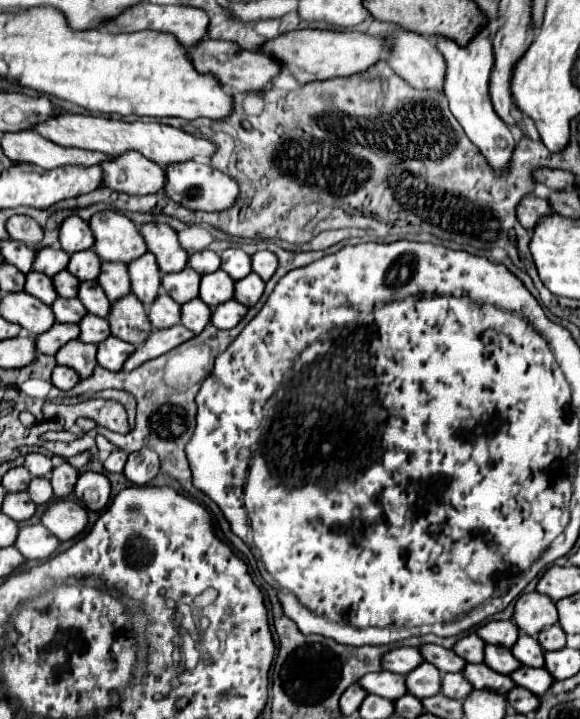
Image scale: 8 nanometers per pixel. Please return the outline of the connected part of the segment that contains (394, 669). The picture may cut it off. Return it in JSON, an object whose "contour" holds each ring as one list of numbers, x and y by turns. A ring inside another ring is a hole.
{"contour":[[397,647,393,651,389,651,383,659,383,669,391,671,391,673,401,673,407,675,411,673,415,667,419,667,423,663,423,655,417,647]]}

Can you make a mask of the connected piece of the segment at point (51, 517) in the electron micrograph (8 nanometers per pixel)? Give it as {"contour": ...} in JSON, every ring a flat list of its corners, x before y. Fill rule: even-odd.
{"contour":[[61,499,47,509,47,513,41,517,41,523,61,541,69,541,85,531,89,517,87,509,81,503]]}

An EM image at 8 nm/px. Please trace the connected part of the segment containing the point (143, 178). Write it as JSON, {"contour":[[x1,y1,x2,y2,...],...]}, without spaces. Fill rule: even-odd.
{"contour":[[129,153,115,157,113,163,105,163,105,187,127,193,127,195,151,195,151,193,161,193,165,189,165,167,145,159,141,153]]}

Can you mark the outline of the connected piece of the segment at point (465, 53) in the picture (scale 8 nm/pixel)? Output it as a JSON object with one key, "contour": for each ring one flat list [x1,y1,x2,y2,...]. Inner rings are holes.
{"contour":[[483,29,467,47,459,47,457,43,451,43,451,39,437,39,437,49,447,61,445,95,449,99,449,109,453,117,459,121,471,143,481,151,481,155,485,155,495,175,507,173,511,155,515,151,515,141,509,127,505,127,505,123,501,123,497,115,493,115,493,105,489,103,489,71,493,69,493,47,489,41,489,31]]}

